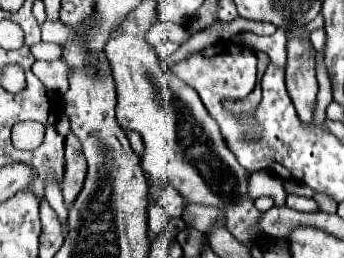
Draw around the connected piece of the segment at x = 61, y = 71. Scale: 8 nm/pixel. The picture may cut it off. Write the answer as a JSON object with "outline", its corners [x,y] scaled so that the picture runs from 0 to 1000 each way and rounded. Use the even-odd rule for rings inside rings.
{"outline":[[[180,233],[157,240],[99,240],[93,279],[122,310],[122,326],[169,364],[186,364],[198,341],[198,256]]]}

